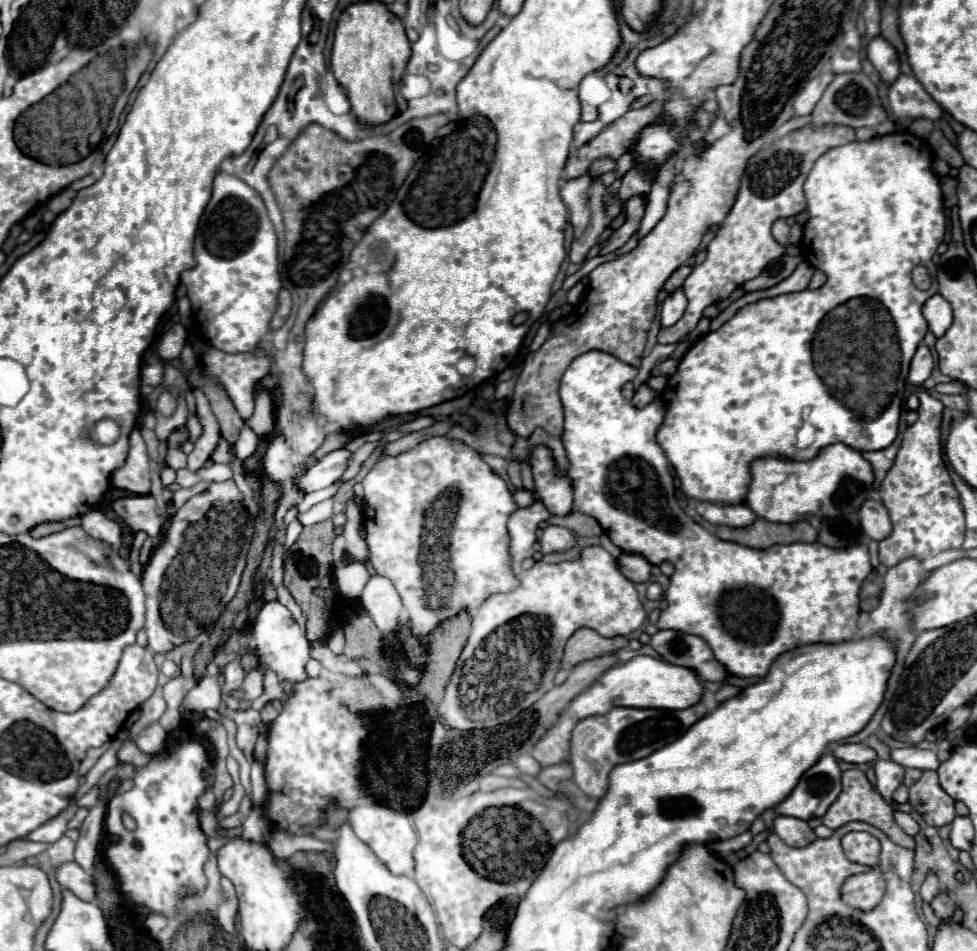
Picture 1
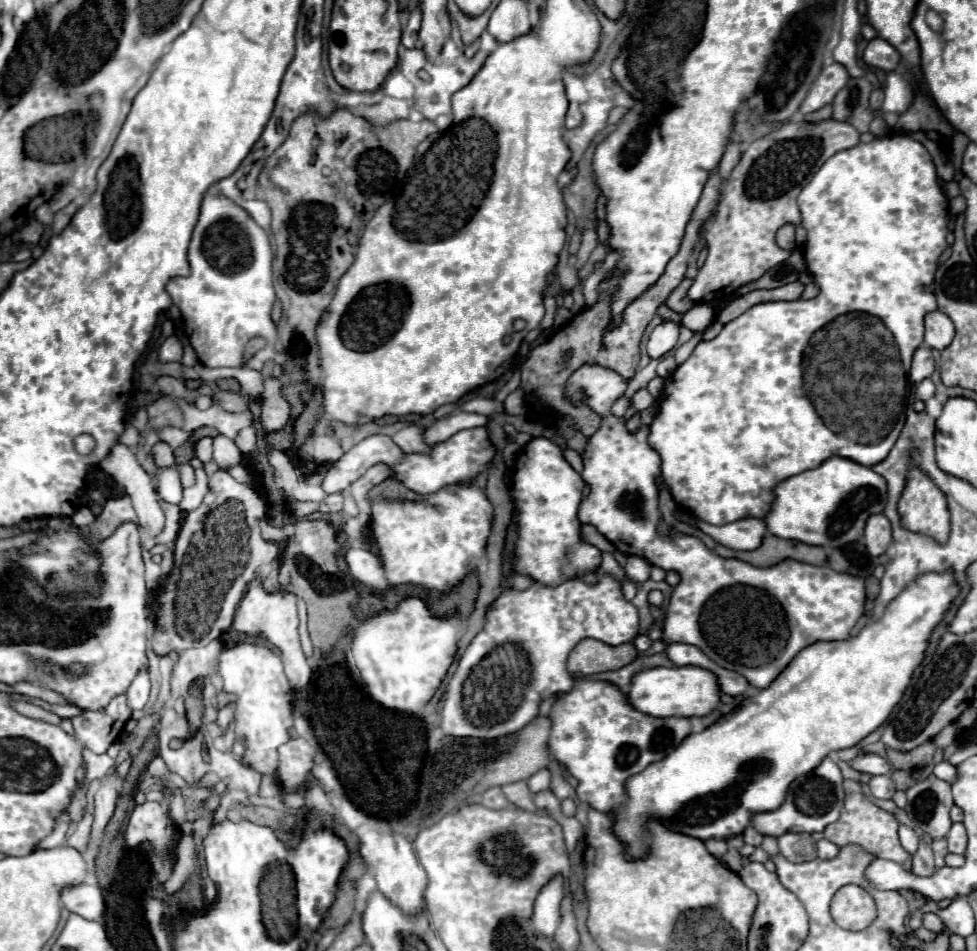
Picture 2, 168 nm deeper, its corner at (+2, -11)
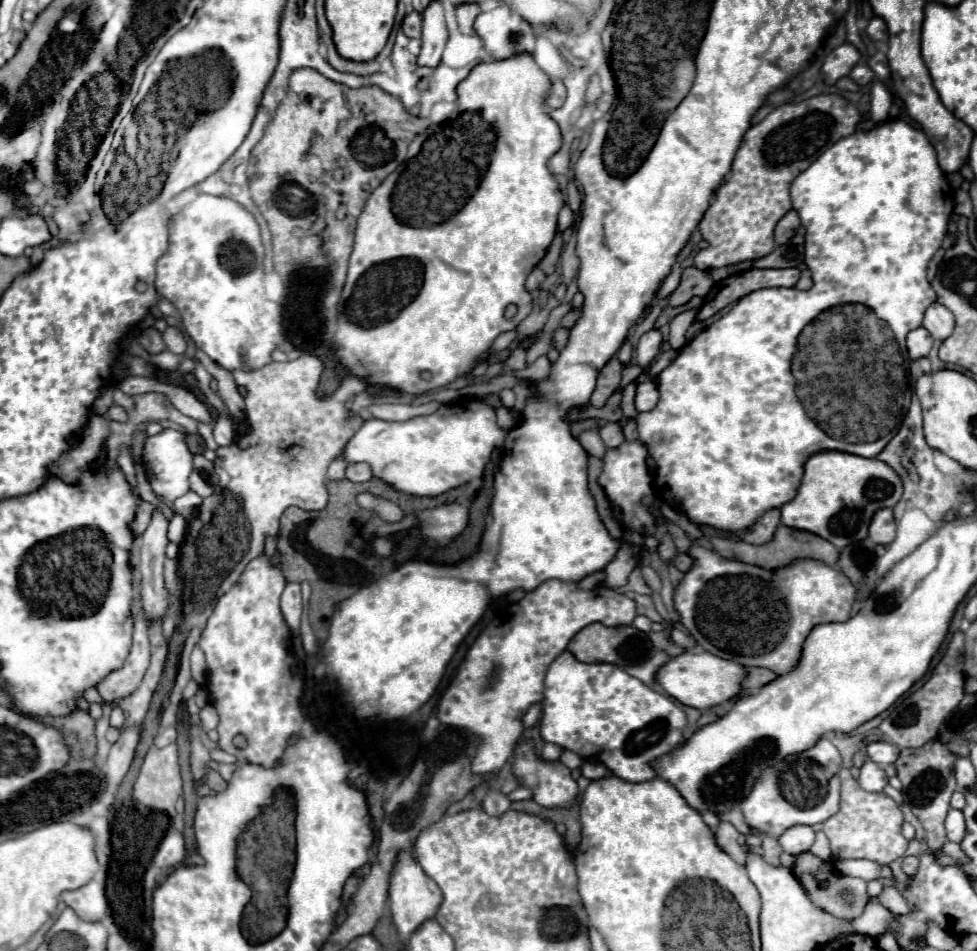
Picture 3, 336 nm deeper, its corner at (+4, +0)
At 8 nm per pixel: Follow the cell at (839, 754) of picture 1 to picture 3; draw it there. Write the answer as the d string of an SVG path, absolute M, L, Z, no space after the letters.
M876 741L876 743L870 743L866 747L866 755L870 761L876 761L878 765L888 765L888 763L894 763L898 759L898 753L900 749L890 745L888 741Z

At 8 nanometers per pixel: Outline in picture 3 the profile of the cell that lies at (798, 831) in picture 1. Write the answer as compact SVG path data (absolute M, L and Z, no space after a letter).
M794 825L790 829L786 829L780 839L778 839L782 851L790 853L790 855L798 855L802 851L808 851L814 843L814 829L808 825Z

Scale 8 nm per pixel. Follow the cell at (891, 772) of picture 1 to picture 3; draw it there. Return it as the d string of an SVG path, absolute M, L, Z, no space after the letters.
M866 761L860 769L860 777L858 777L858 783L862 789L866 791L874 791L874 793L880 793L886 783L888 783L888 777L886 773L882 771L880 765L876 765L874 761Z

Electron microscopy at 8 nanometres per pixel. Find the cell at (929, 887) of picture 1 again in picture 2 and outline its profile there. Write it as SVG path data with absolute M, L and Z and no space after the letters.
M924 914L924 928L928 928L934 934L940 934L944 930L944 924L936 914Z

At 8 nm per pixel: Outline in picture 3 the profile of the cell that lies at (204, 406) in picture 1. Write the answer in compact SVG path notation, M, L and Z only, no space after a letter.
M188 491L184 497L178 497L176 501L174 501L174 511L178 513L178 515L182 515L182 517L190 517L192 515L192 511L198 507L202 503L202 497L200 495L196 495L196 493L192 493L192 491Z

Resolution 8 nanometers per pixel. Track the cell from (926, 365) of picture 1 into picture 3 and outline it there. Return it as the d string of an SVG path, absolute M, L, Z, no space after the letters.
M918 327L908 333L908 353L910 359L922 359L928 357L932 349L932 337L924 327Z

